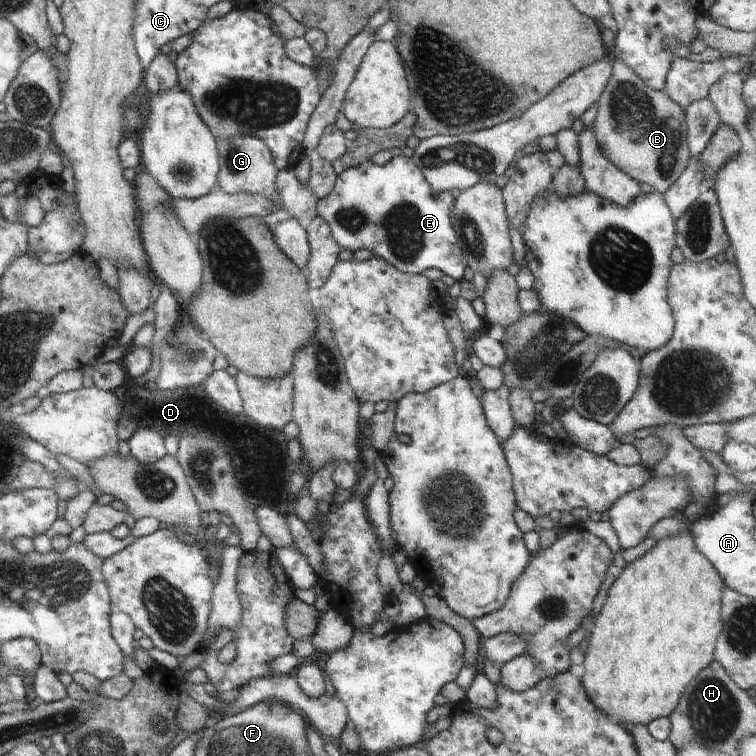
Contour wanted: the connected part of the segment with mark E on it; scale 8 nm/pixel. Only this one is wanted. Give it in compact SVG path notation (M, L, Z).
M396 156L384 166L365 161L356 167L346 167L335 182L330 194L317 203L317 213L329 225L332 237L342 250L366 249L404 273L416 275L428 269L438 269L458 282L464 278L467 265L450 217L455 198L450 191L434 193L412 158Z

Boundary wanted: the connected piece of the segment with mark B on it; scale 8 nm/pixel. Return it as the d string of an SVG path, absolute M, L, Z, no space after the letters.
M622 60L611 66L610 79L597 103L598 114L591 130L605 158L640 185L649 184L654 188L654 192L666 193L692 160L687 148L684 110L663 91L656 91L646 86Z

